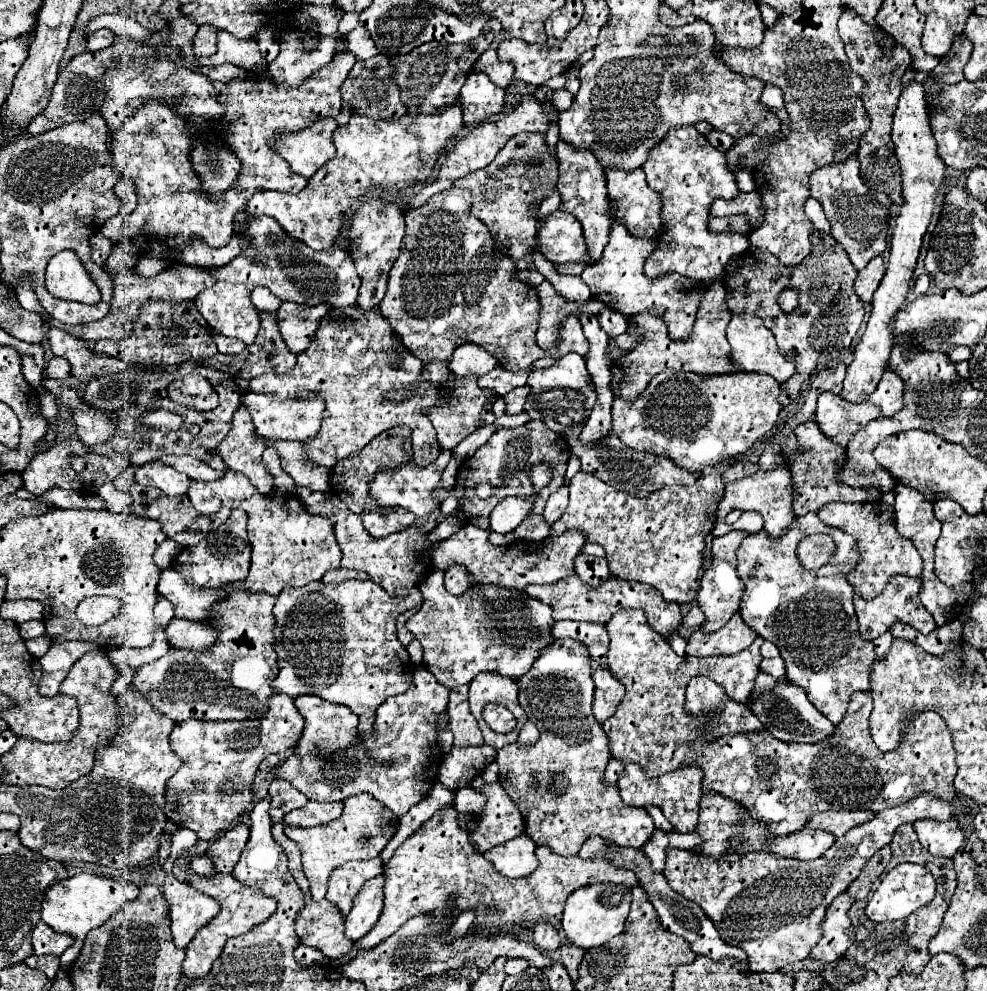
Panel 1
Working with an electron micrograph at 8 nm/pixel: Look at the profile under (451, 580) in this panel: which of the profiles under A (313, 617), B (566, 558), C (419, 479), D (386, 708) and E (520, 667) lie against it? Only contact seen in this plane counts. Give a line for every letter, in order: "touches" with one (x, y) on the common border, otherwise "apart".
A: apart
B: touches (464, 567)
C: apart
D: apart
E: touches (449, 591)

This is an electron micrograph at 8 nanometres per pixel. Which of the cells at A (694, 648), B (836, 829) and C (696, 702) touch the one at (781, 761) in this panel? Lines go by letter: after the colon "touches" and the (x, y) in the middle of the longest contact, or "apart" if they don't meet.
A: touches (721, 654)
B: touches (838, 810)
C: touches (719, 735)

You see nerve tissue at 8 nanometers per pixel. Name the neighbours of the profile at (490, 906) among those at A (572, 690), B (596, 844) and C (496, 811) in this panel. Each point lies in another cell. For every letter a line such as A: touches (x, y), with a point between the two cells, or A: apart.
A: touches (557, 853)
B: touches (594, 854)
C: touches (473, 844)

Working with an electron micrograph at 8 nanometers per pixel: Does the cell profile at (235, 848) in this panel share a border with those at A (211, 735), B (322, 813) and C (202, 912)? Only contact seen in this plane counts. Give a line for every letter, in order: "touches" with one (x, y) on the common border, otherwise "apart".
A: touches (225, 831)
B: apart
C: apart

